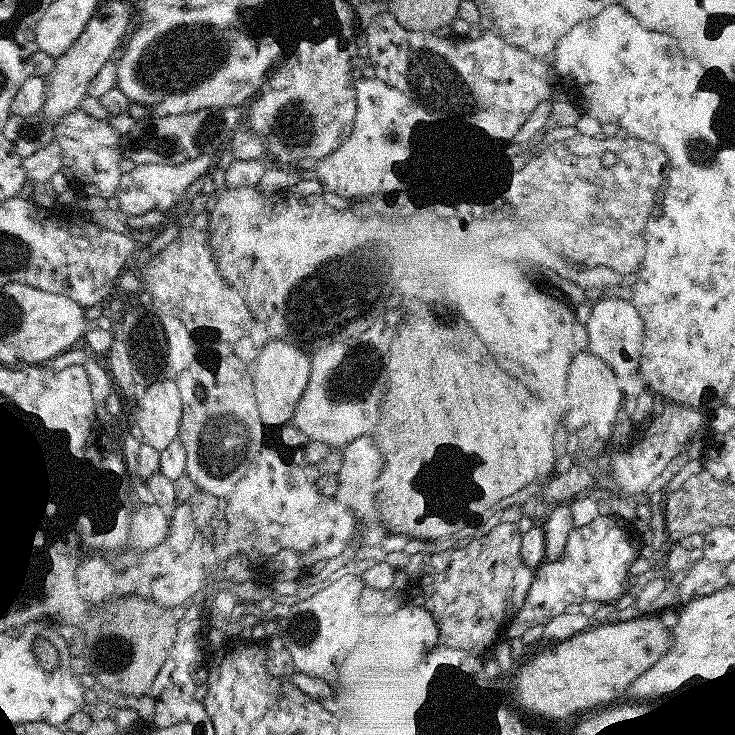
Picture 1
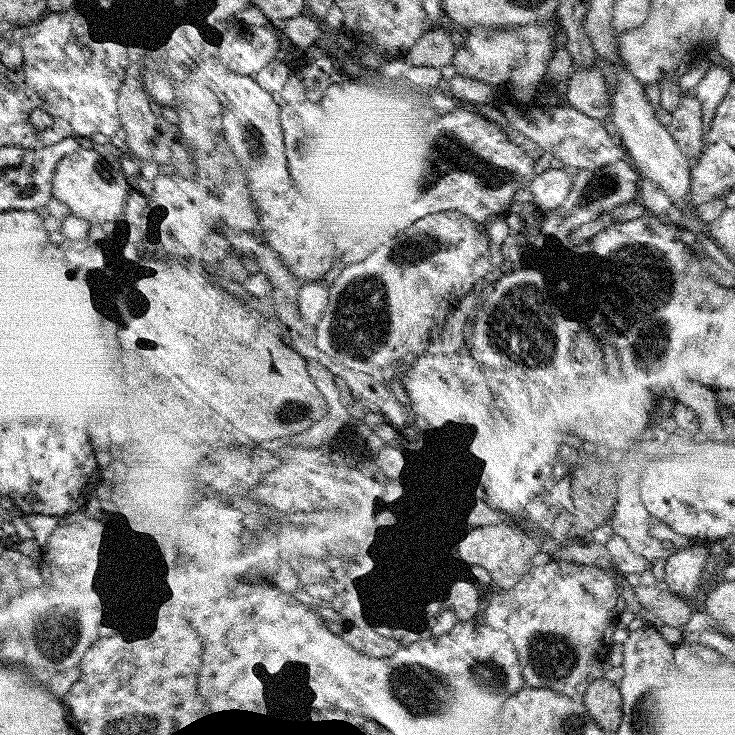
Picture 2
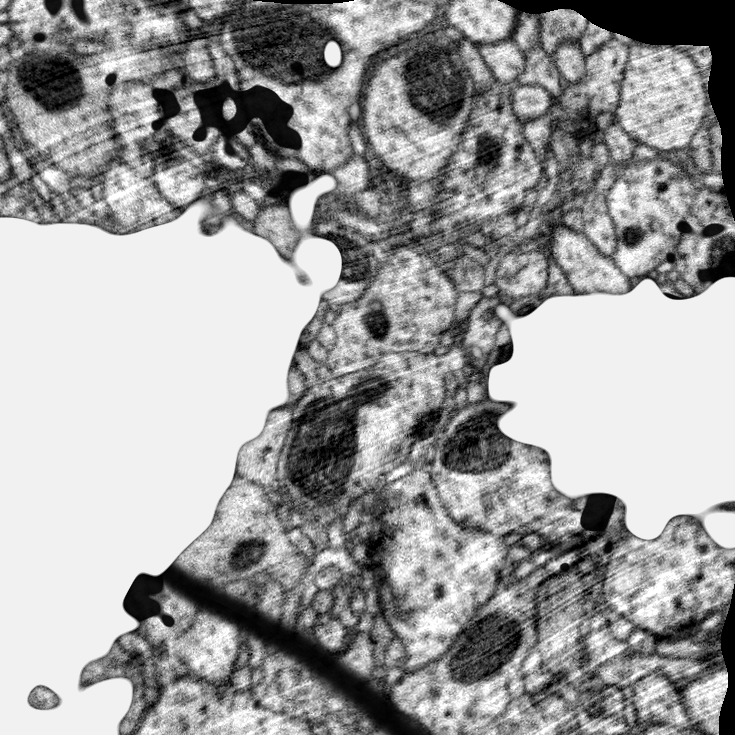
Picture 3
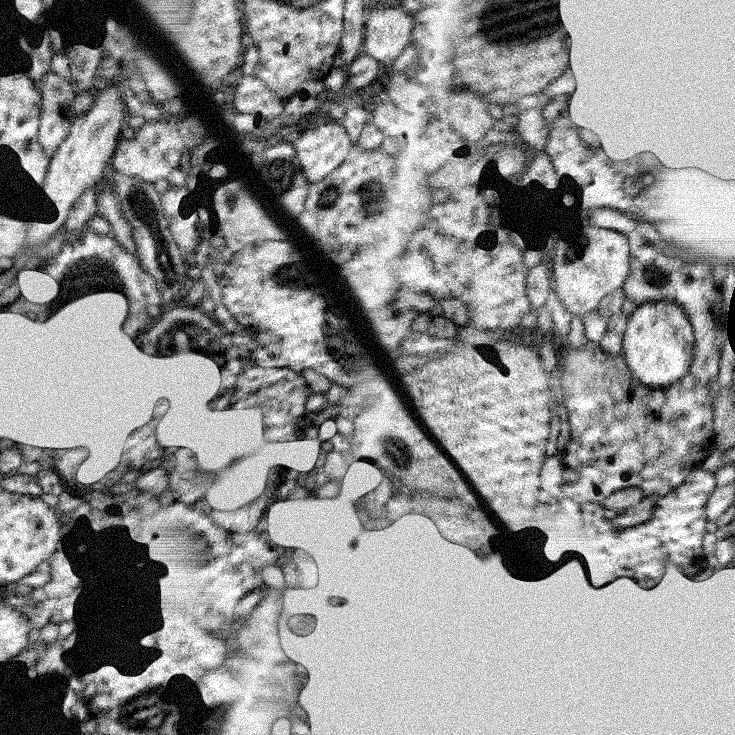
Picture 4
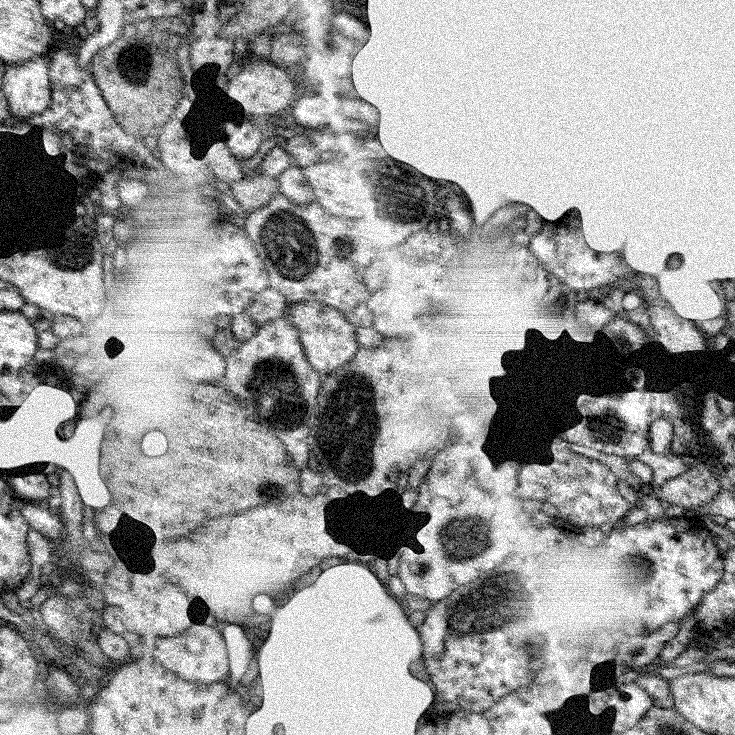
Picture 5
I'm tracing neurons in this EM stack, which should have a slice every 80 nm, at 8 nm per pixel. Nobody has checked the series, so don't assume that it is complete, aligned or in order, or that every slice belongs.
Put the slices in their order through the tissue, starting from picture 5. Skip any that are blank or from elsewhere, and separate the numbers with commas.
5, 1, 3, 4, 2

